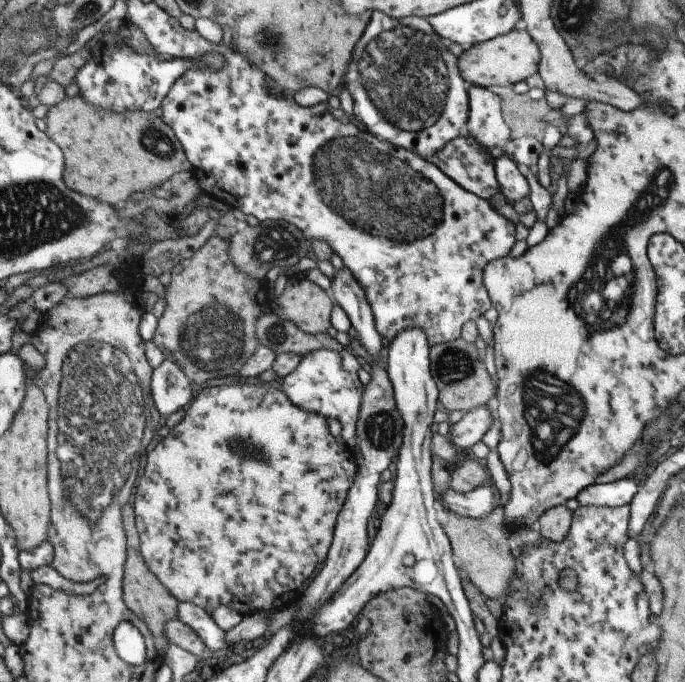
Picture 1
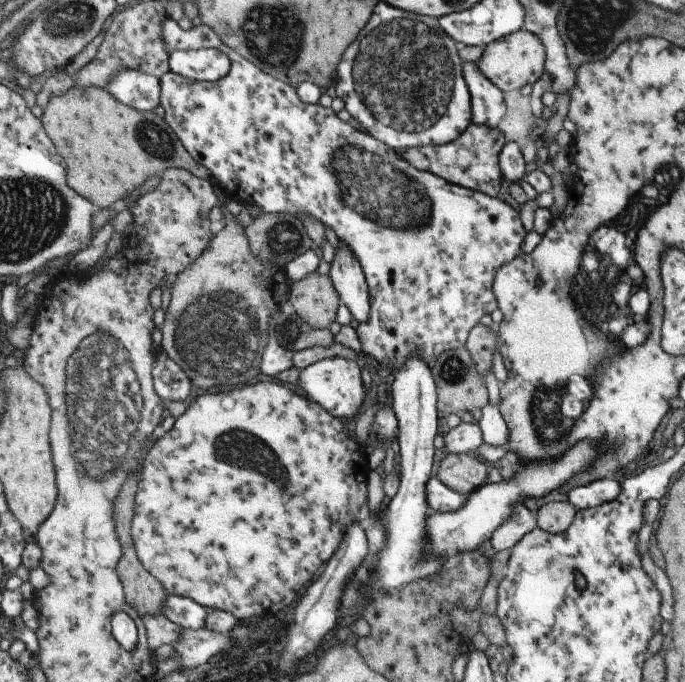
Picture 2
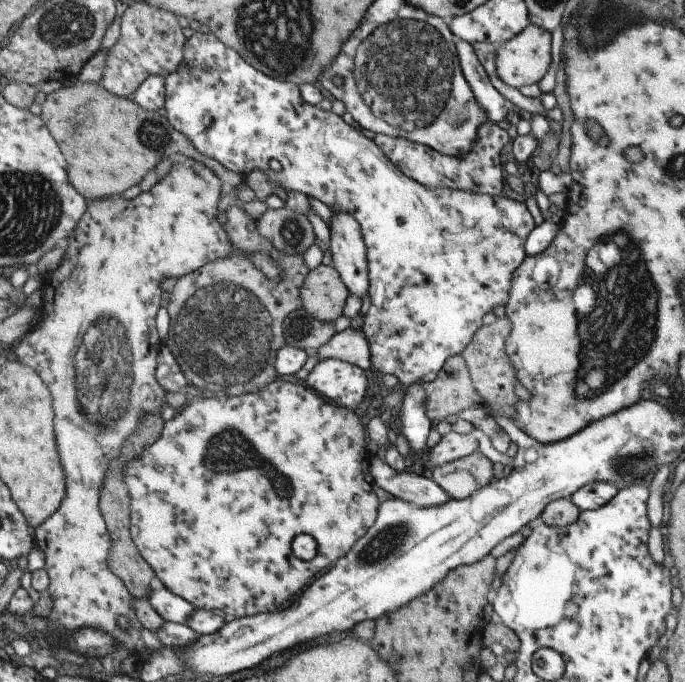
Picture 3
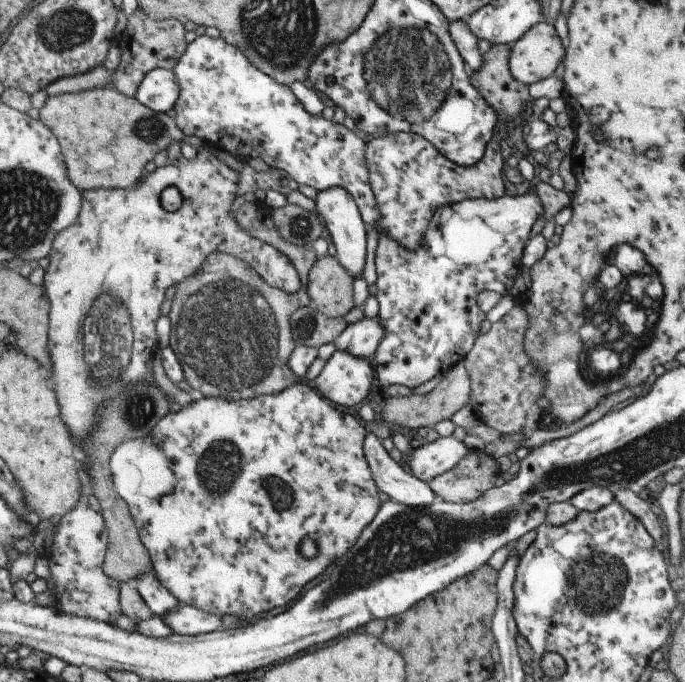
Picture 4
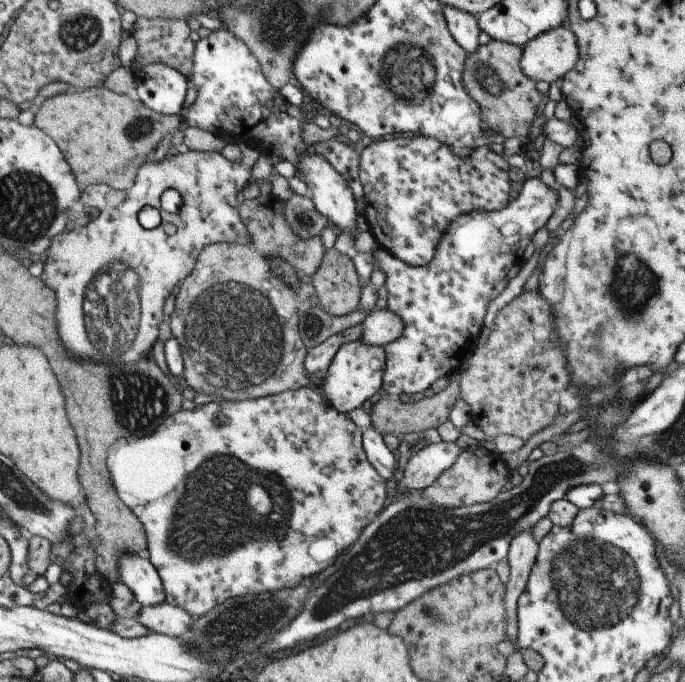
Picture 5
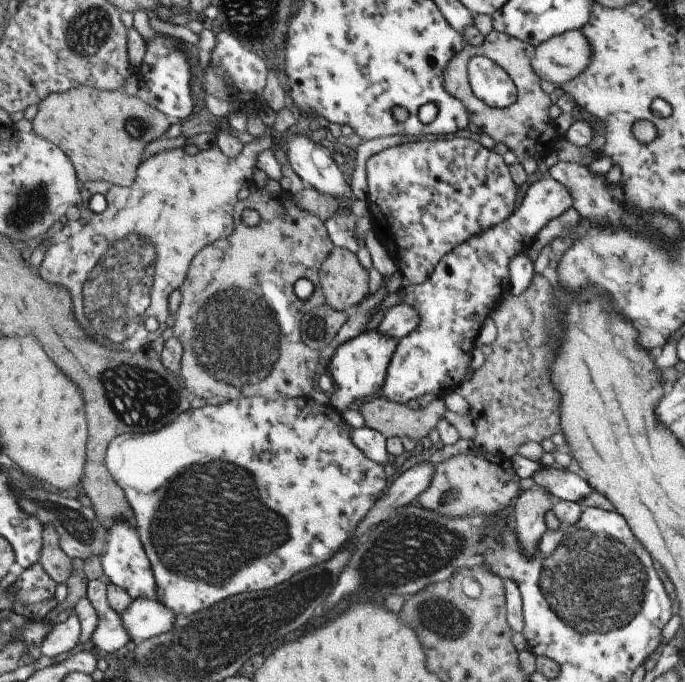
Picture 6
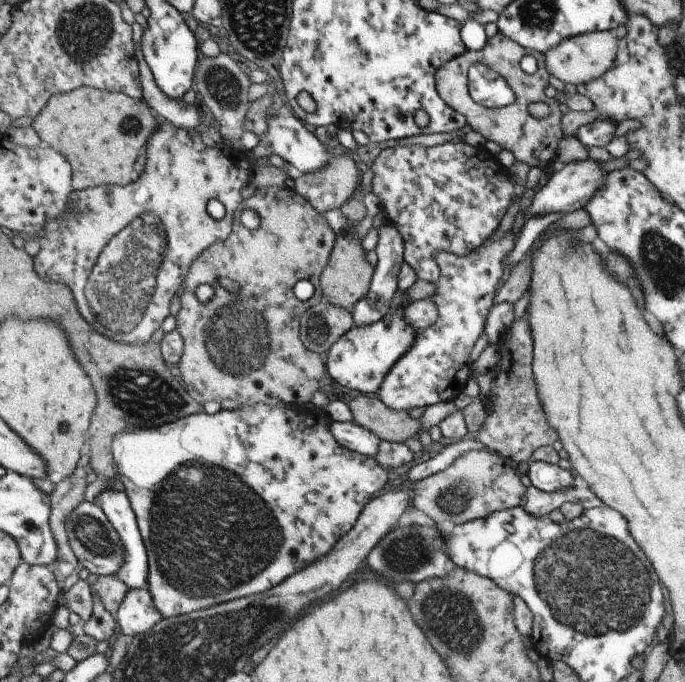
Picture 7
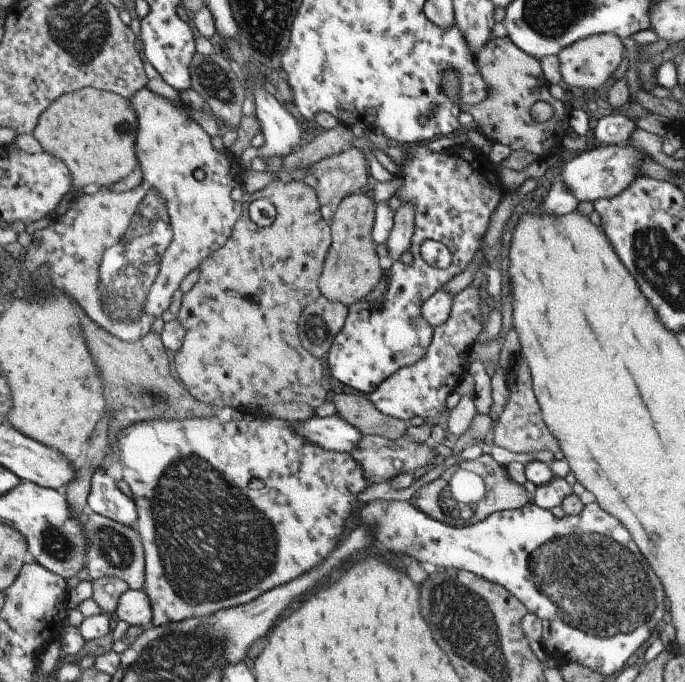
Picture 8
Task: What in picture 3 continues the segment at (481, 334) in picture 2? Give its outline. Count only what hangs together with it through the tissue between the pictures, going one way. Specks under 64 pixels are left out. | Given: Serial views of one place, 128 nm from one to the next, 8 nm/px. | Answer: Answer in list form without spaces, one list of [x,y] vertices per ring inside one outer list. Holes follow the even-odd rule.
[[[505,316],[496,319],[489,325],[481,325],[481,328],[473,334],[469,346],[466,346],[460,355],[463,358],[463,362],[465,362],[471,382],[473,382],[473,388],[479,394],[479,398],[481,398],[481,403],[484,405],[487,414],[491,418],[497,416],[497,414],[501,414],[507,420],[512,420],[513,404],[518,399],[513,389],[519,382],[513,380],[513,366],[511,366],[504,350],[504,342],[507,336],[509,336],[509,332],[511,332],[511,322]]]

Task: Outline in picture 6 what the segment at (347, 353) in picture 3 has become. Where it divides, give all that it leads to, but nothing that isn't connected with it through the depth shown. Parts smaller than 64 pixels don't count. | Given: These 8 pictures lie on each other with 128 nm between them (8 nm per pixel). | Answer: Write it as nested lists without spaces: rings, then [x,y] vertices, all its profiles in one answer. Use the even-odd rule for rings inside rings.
[[[396,304],[388,308],[381,322],[377,324],[376,332],[386,338],[393,338],[399,341],[407,334],[410,334],[418,324],[418,317],[413,308],[405,304]]]

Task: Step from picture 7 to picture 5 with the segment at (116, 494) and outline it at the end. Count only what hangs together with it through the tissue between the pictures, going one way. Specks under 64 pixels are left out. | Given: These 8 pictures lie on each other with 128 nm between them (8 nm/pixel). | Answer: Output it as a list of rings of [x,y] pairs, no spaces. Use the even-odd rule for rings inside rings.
[[[123,552],[117,556],[117,580],[125,584],[141,606],[155,606],[164,601],[157,571],[147,556]]]

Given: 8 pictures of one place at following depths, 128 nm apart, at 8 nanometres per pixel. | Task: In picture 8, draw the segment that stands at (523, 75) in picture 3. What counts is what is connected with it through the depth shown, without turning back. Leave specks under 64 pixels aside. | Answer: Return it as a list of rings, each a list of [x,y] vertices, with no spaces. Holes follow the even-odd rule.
[[[601,33],[573,41],[557,54],[559,72],[562,82],[571,88],[583,88],[587,93],[593,92],[603,85],[606,77],[617,68],[621,62],[623,47],[619,37],[611,33]]]

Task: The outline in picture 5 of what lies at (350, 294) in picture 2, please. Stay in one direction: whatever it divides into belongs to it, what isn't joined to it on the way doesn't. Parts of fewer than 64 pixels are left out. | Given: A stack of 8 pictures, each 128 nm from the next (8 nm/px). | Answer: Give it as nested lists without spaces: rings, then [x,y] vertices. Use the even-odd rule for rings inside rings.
[[[303,154],[299,158],[299,166],[297,166],[296,174],[299,174],[299,178],[307,185],[309,191],[309,199],[313,202],[315,210],[325,216],[326,220],[333,222],[341,232],[351,232],[353,234],[353,252],[367,252],[371,253],[375,248],[378,248],[378,243],[375,242],[370,231],[361,232],[357,230],[357,213],[355,210],[355,200],[350,189],[350,185],[343,180],[340,174],[337,174],[329,166],[323,157],[317,156],[317,154]]]

